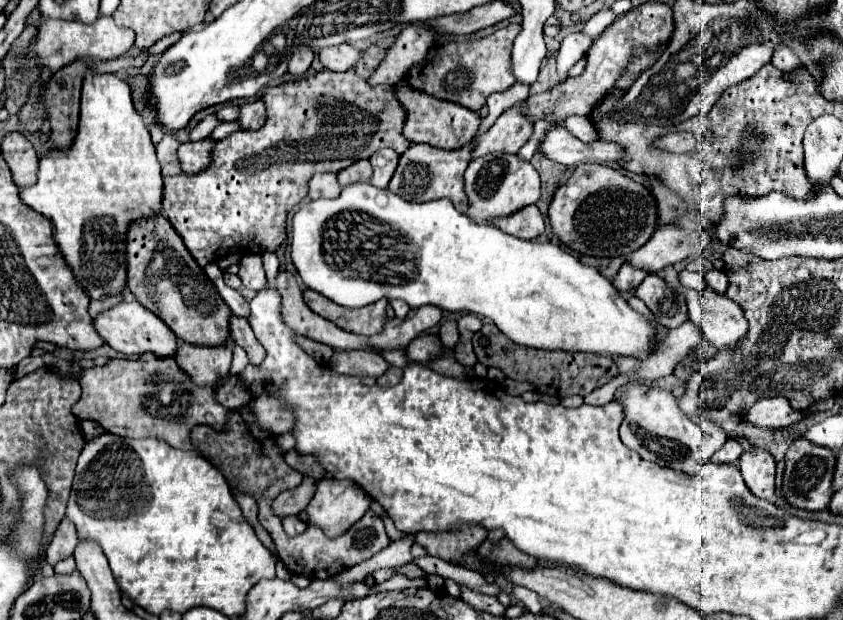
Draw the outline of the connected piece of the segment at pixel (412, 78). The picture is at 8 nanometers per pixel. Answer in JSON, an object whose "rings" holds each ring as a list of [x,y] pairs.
{"rings":[[[510,24],[480,40],[448,42],[444,46],[432,46],[426,58],[418,66],[414,64],[408,70],[406,82],[418,92],[424,92],[438,100],[456,102],[468,110],[478,112],[486,104],[486,98],[490,94],[504,92],[516,82],[512,72],[512,44],[518,34],[520,24]]]}

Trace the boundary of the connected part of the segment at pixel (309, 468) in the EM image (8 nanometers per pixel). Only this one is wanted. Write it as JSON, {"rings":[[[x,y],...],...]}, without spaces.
{"rings":[[[288,450],[286,456],[284,456],[284,460],[290,466],[294,466],[296,470],[300,470],[302,474],[312,476],[312,478],[318,478],[318,480],[324,478],[324,474],[326,474],[326,470],[320,466],[320,462],[318,462],[316,456],[302,456],[296,450]]]}

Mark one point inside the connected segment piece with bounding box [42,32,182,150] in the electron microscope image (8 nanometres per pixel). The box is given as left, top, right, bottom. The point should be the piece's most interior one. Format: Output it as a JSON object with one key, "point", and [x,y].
{"point":[62,94]}

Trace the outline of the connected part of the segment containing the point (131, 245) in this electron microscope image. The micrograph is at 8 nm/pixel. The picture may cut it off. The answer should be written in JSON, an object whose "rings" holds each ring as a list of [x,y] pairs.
{"rings":[[[164,216],[136,220],[128,230],[126,246],[128,290],[144,308],[162,318],[186,344],[222,346],[230,340],[232,310],[190,252],[186,252],[182,238]]]}

